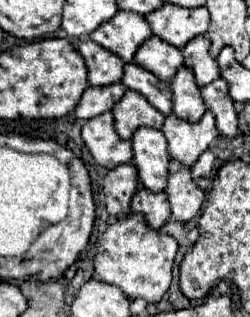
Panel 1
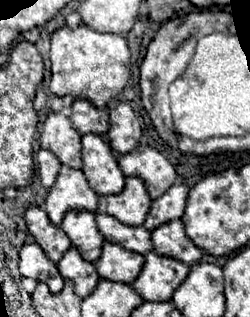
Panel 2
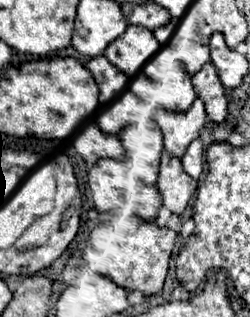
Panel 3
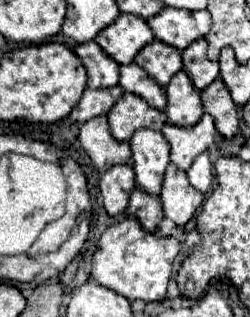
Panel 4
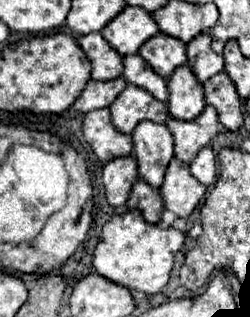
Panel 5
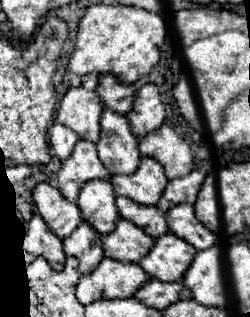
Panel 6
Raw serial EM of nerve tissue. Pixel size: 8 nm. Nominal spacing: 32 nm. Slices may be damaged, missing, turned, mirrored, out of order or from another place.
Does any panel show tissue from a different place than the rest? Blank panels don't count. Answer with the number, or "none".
none

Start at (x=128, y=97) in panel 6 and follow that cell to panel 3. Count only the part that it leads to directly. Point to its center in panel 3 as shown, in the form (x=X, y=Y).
(x=146, y=199)

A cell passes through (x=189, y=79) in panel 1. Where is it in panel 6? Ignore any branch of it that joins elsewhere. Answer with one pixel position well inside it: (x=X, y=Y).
(x=95, y=199)

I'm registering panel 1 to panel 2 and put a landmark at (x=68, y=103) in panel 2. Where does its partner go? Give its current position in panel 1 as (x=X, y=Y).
(x=165, y=227)

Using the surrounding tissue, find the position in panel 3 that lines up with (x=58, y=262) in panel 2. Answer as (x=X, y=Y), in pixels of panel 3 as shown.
(x=207, y=62)

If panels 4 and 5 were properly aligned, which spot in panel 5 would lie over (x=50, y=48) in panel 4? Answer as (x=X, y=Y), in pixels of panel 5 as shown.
(x=55, y=38)

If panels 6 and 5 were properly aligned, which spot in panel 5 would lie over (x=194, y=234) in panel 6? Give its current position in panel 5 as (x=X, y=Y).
(x=98, y=50)

